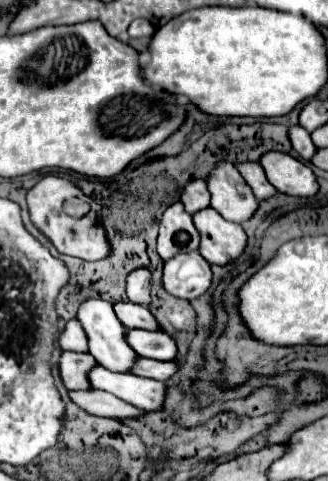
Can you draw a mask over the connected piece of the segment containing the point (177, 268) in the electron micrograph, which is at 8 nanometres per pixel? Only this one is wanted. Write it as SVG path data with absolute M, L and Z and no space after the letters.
M178 254L164 262L164 288L168 294L184 300L194 300L210 288L210 264L198 254Z

